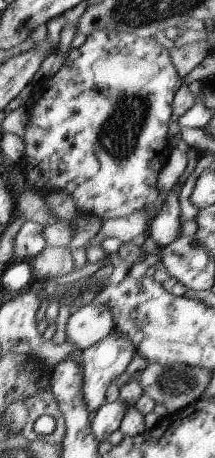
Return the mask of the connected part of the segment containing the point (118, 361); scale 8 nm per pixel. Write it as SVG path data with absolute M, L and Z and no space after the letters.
M115 329L98 340L94 346L81 350L83 369L82 396L86 412L98 410L104 400L108 384L116 378L123 378L126 366L132 356L134 347L130 340Z

